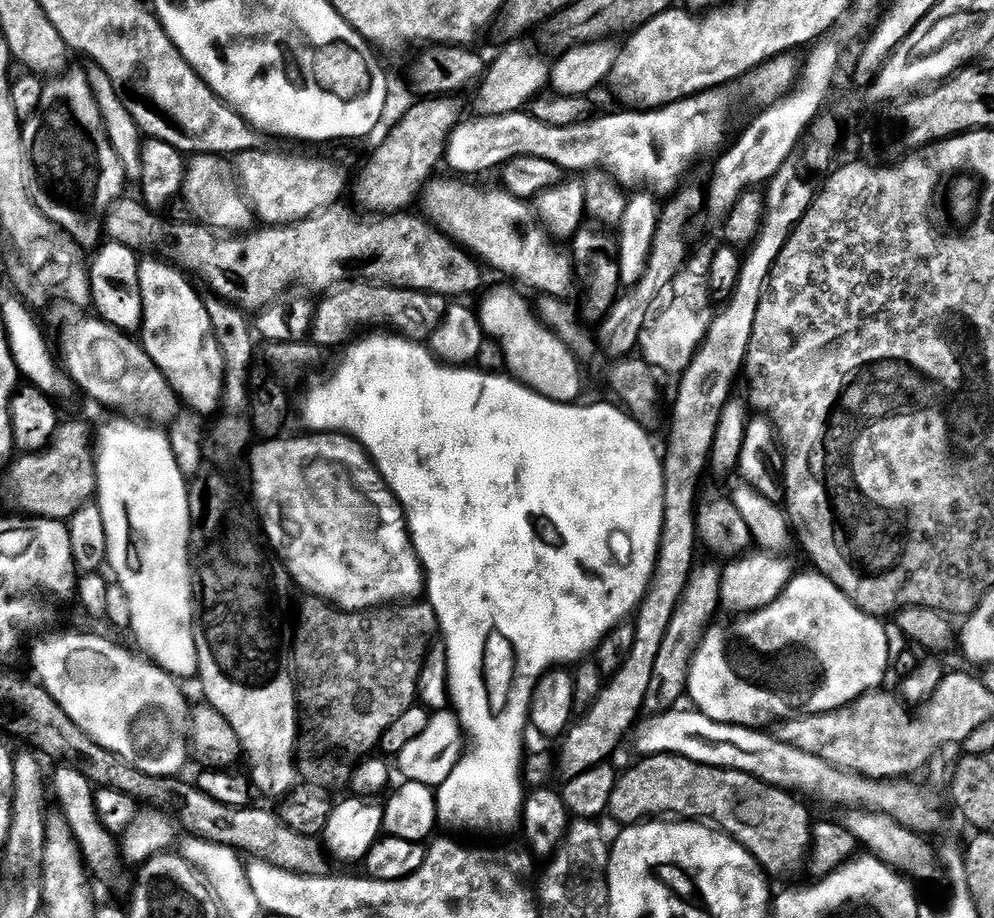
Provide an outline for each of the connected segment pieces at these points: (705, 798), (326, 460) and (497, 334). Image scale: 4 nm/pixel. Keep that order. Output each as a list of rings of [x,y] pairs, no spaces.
[[[645,756],[637,759],[637,764],[629,770],[628,773],[621,775],[616,781],[614,786],[614,794],[610,794],[610,806],[608,807],[607,815],[613,816],[617,820],[617,825],[627,826],[629,824],[638,824],[641,822],[647,822],[656,817],[664,818],[683,818],[688,822],[711,822],[719,831],[724,832],[728,836],[733,836],[737,842],[739,842],[742,848],[745,848],[747,852],[752,855],[757,862],[760,863],[761,868],[765,873],[773,874],[779,868],[788,868],[792,864],[792,860],[803,859],[804,853],[807,851],[809,844],[811,843],[812,829],[814,827],[814,820],[808,817],[808,812],[794,800],[793,793],[791,791],[775,788],[773,784],[767,784],[762,782],[758,778],[754,778],[750,774],[745,772],[739,772],[738,770],[730,770],[729,768],[715,768],[714,766],[706,766],[705,764],[699,764],[694,762],[690,758],[682,758],[681,756]]]
[[[334,432],[303,434],[278,440],[266,440],[255,445],[252,456],[252,492],[256,495],[254,508],[262,525],[262,531],[272,549],[280,557],[284,567],[291,574],[293,581],[305,589],[305,593],[321,597],[329,604],[344,609],[346,612],[363,612],[365,608],[379,608],[393,602],[408,602],[425,591],[424,570],[412,548],[412,539],[408,534],[408,521],[404,518],[404,507],[396,500],[395,492],[388,488],[388,483],[376,468],[376,463],[368,457],[367,452],[356,440]]]
[[[498,290],[483,300],[480,308],[478,307],[478,315],[485,335],[489,339],[498,341],[502,346],[503,353],[506,354],[507,371],[513,379],[561,404],[575,403],[580,398],[579,394],[582,390],[581,365],[569,353],[569,348],[540,323],[531,303],[529,301],[527,303],[522,295],[514,290]]]

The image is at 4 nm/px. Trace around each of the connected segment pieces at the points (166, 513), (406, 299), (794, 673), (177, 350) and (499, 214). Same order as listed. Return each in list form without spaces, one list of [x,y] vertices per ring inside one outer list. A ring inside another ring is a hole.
[[[136,418],[120,419],[124,420],[108,420],[105,422],[104,425],[101,426],[100,429],[97,430],[97,432],[96,429],[94,432],[94,465],[96,468],[96,494],[94,500],[95,503],[99,504],[100,509],[102,510],[102,523],[106,525],[106,550],[108,551],[107,567],[109,569],[112,568],[113,574],[116,575],[116,578],[114,578],[115,583],[119,585],[122,590],[125,591],[126,598],[129,599],[131,622],[130,635],[132,634],[133,638],[136,639],[137,646],[140,647],[142,651],[144,651],[141,653],[146,654],[147,659],[151,660],[152,663],[158,665],[162,671],[167,672],[170,676],[174,676],[177,678],[183,678],[183,676],[195,677],[197,673],[199,673],[200,667],[198,666],[198,646],[196,645],[198,639],[198,628],[197,625],[194,623],[194,568],[193,565],[190,563],[190,549],[192,547],[192,515],[190,514],[190,502],[188,501],[190,495],[190,484],[189,481],[182,474],[182,471],[180,471],[178,468],[178,462],[175,461],[174,450],[171,449],[171,442],[169,440],[169,433],[167,431],[162,430],[162,432],[159,432],[159,430],[156,429],[159,427],[153,426],[151,423],[148,422],[141,422],[139,419]]]
[[[348,282],[335,290],[329,291],[328,296],[321,304],[315,305],[312,314],[312,330],[310,333],[311,343],[321,350],[327,348],[339,349],[347,345],[353,339],[352,328],[360,328],[363,324],[385,324],[385,329],[399,334],[409,340],[417,342],[427,341],[435,330],[443,322],[449,307],[449,301],[442,296],[435,296],[433,292],[415,292],[412,288],[394,288],[386,284],[375,282]]]
[[[815,570],[807,571],[801,576],[800,573],[793,575],[792,581],[784,587],[784,593],[770,602],[770,606],[736,618],[724,640],[724,648],[712,644],[712,640],[720,636],[716,626],[708,628],[689,667],[686,696],[696,703],[693,704],[695,711],[719,724],[758,728],[766,726],[762,724],[791,720],[793,716],[833,712],[883,685],[880,683],[884,675],[890,672],[884,624],[850,602],[834,582]]]
[[[159,259],[140,261],[138,286],[142,286],[144,323],[140,325],[138,340],[154,366],[164,372],[177,397],[183,403],[185,400],[191,411],[208,418],[221,411],[224,399],[222,350],[212,332],[210,314],[206,314],[205,297],[196,293],[193,281],[175,263]]]
[[[439,178],[433,179],[430,184],[430,192],[432,188],[432,216],[430,220],[435,227],[439,228],[441,232],[446,236],[451,236],[461,248],[467,250],[473,257],[479,258],[485,265],[489,264],[492,268],[497,268],[504,276],[509,276],[512,280],[517,280],[520,284],[525,284],[528,288],[533,288],[533,293],[543,294],[545,296],[558,296],[561,298],[567,297],[568,291],[572,288],[572,283],[577,283],[578,272],[574,267],[574,261],[572,259],[572,253],[567,247],[559,248],[557,241],[553,239],[551,235],[546,231],[543,224],[540,223],[533,205],[527,200],[520,200],[517,196],[509,194],[508,189],[503,186],[497,186],[497,188],[483,188],[482,185],[476,184],[480,182],[469,182],[464,178],[452,178],[456,180],[439,180]]]

